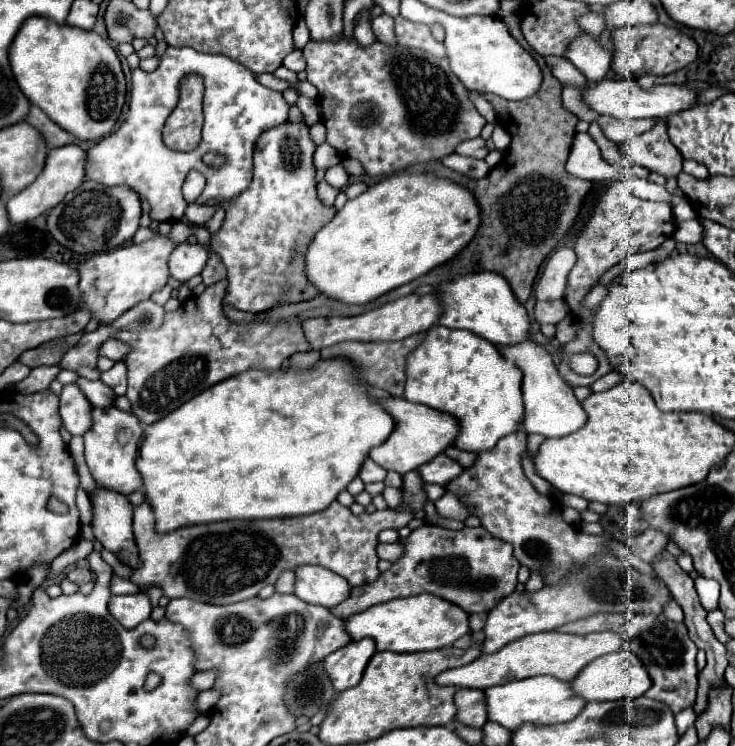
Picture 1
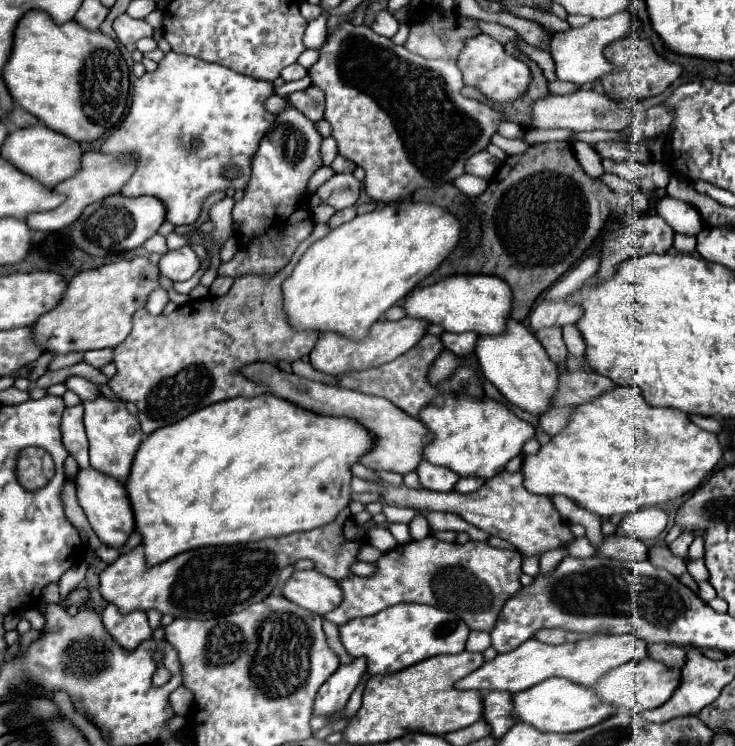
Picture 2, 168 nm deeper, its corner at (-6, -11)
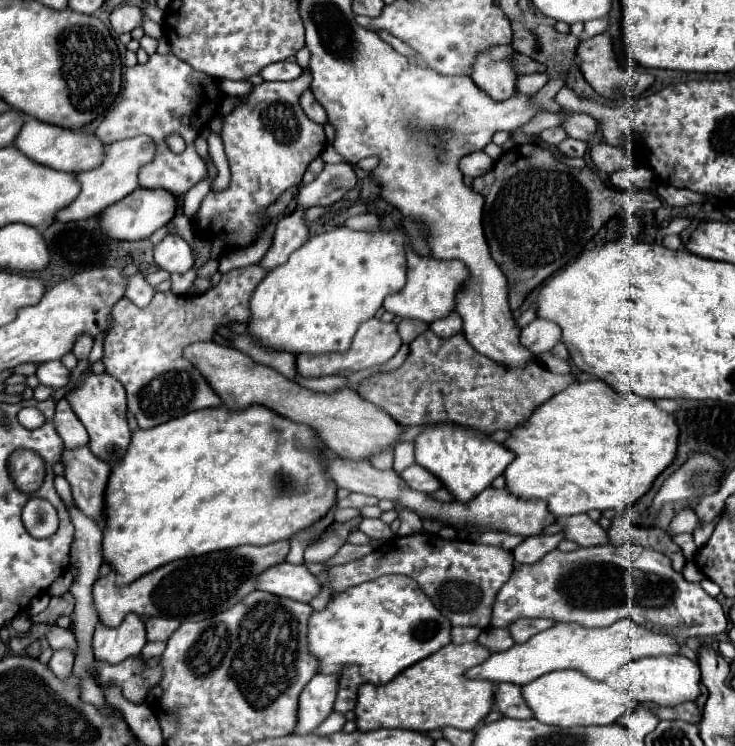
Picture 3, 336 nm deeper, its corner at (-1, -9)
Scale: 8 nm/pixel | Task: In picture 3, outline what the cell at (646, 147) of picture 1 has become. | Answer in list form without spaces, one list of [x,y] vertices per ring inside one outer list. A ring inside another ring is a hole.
[[[575,113],[575,115],[567,115],[567,117],[565,117],[563,127],[565,127],[565,131],[567,131],[569,137],[581,139],[581,141],[589,143],[589,141],[597,135],[599,123],[597,123],[593,117],[589,117],[589,115]]]

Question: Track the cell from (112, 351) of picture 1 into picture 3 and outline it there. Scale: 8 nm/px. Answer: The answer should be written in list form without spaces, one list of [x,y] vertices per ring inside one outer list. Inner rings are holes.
[[[83,335],[83,337],[77,339],[77,343],[75,343],[75,347],[73,347],[73,353],[75,353],[75,357],[77,357],[79,361],[83,361],[83,359],[89,357],[91,349],[93,349],[93,339]]]

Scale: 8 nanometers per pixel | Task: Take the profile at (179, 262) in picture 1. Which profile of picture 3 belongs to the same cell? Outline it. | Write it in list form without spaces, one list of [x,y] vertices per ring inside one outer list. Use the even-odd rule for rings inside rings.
[[[167,235],[155,247],[155,263],[169,273],[187,273],[193,267],[193,253],[189,243],[179,235]]]

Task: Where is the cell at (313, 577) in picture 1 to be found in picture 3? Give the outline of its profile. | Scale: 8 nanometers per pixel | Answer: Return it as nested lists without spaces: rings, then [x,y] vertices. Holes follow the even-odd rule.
[[[279,563],[259,577],[257,589],[309,603],[321,593],[321,581],[307,569],[307,565]]]

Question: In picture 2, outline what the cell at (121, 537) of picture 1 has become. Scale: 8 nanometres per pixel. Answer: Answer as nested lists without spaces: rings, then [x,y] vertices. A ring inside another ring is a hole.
[[[88,467],[88,469],[80,469],[76,475],[76,487],[78,487],[78,501],[94,529],[94,533],[100,537],[102,543],[120,549],[128,535],[134,531],[134,515],[132,515],[132,507],[126,495],[126,489],[122,483],[118,483],[114,477],[110,475],[102,475],[100,471]]]

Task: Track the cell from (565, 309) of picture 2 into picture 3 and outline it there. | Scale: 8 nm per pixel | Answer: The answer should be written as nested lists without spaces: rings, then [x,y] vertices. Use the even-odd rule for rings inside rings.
[[[537,317],[527,327],[521,329],[521,343],[529,347],[533,355],[553,349],[555,343],[559,343],[559,339],[561,339],[559,325],[553,321],[545,321],[541,317]]]

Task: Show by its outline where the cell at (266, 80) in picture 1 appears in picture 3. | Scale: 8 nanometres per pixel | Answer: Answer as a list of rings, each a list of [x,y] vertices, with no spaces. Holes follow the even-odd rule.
[[[309,89],[301,95],[301,107],[303,107],[305,115],[307,115],[311,121],[321,123],[321,125],[327,123],[327,113],[325,113],[325,109],[315,101],[315,95],[313,95]]]

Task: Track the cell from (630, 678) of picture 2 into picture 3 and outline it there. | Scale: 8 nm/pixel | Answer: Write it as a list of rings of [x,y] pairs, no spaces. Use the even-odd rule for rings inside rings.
[[[661,655],[661,657],[651,657],[651,659],[647,657],[639,661],[629,661],[617,673],[605,679],[607,685],[611,685],[615,691],[629,693],[629,697],[635,699],[637,703],[651,701],[663,707],[675,707],[685,701],[695,701],[701,693],[699,681],[701,681],[701,671],[699,671],[697,661],[691,661],[683,655],[671,655],[671,657]]]

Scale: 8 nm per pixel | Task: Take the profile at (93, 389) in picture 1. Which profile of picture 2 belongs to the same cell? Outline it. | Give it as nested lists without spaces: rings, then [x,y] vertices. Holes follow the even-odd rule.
[[[78,375],[68,377],[68,379],[64,381],[64,385],[66,385],[66,389],[74,391],[76,395],[80,395],[82,401],[94,399],[94,397],[100,393],[100,389],[98,389],[92,381],[88,381],[88,379],[84,379],[84,377],[78,377]]]

